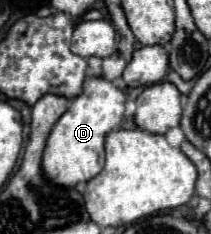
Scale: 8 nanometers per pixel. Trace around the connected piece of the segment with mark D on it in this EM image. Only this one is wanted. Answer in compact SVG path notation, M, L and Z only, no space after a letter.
M86 78L82 94L76 96L70 108L54 124L44 154L42 154L42 174L44 178L62 188L74 188L80 182L92 180L102 170L104 158L104 138L108 132L118 130L124 120L124 90L116 88L104 78Z

